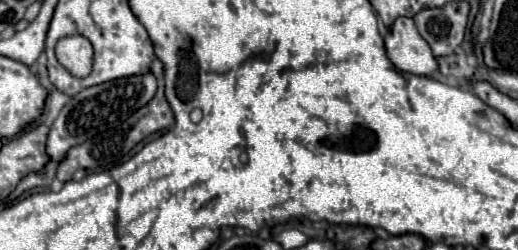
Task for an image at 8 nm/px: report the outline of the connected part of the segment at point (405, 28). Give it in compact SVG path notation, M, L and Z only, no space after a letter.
M399 17L393 23L393 31L385 35L385 49L399 71L423 77L433 77L437 71L431 47L421 39L413 19L409 17Z

